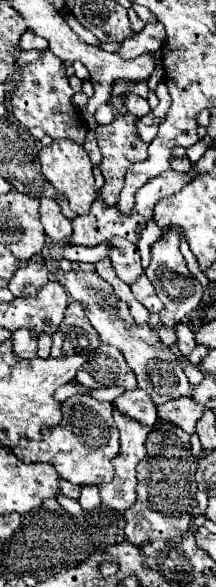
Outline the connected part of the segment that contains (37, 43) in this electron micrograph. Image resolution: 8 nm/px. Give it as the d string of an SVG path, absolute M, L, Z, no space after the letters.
M28 29L22 37L20 37L20 45L22 49L46 49L48 47L48 41L38 37L32 29Z

